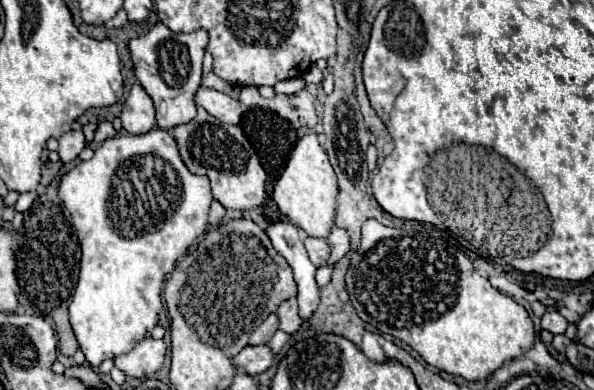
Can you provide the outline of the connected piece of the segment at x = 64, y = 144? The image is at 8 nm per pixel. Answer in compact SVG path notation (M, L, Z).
M72 129L68 133L64 133L60 137L60 147L58 147L58 155L62 159L62 163L70 163L74 161L80 151L86 147L86 141L84 141L84 133L80 129Z

